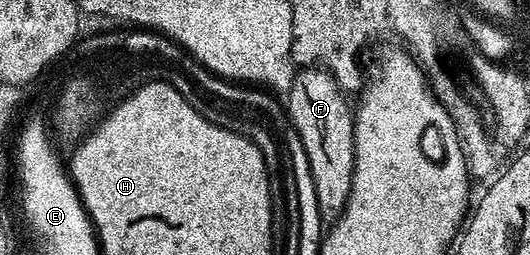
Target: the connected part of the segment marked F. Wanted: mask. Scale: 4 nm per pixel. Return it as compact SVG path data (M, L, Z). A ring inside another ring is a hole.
M302 67L295 72L286 97L286 109L290 112L289 124L300 135L304 151L308 155L308 168L312 171L312 183L316 183L316 203L320 207L323 222L333 223L342 216L348 203L354 170L354 115L347 94L338 86L338 78L321 67Z

